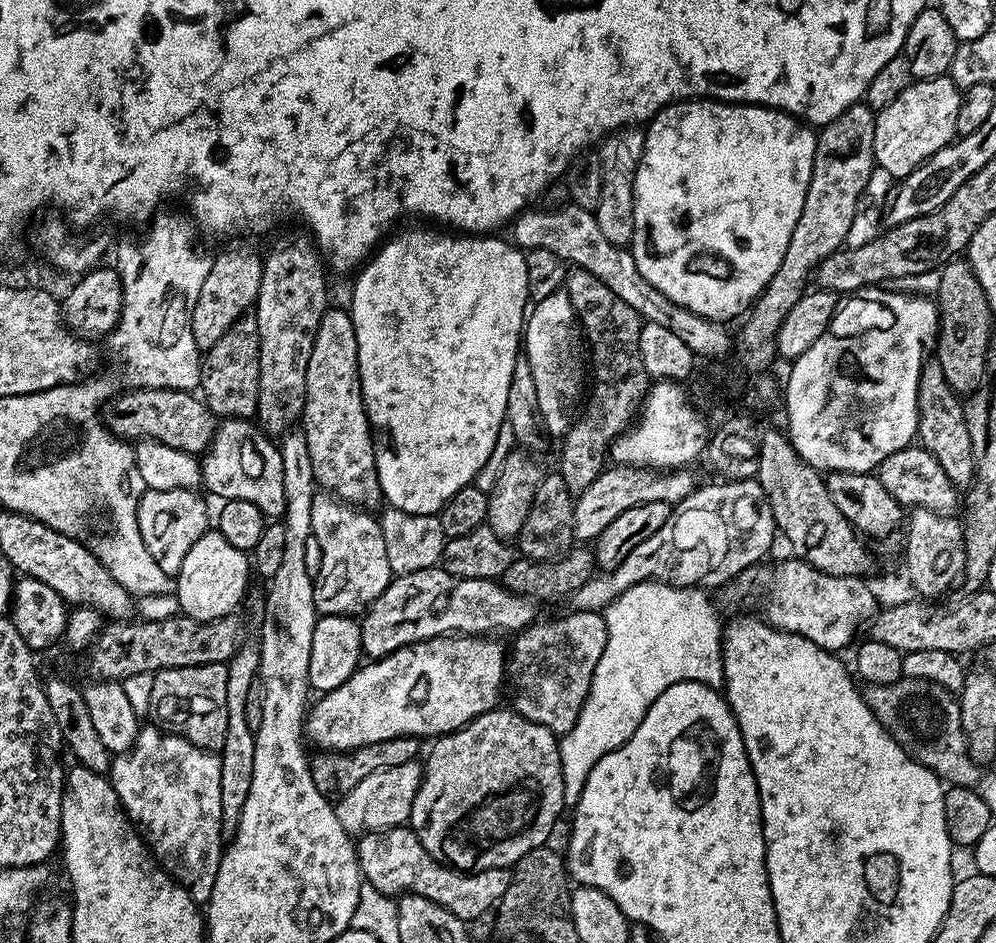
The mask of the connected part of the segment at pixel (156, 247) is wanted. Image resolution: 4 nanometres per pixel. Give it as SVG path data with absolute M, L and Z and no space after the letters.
M164 211L152 217L148 233L137 244L124 244L116 252L115 263L124 282L124 309L106 343L124 363L125 385L192 392L200 388L202 371L202 352L194 340L192 315L212 260L196 249L197 225L183 211Z

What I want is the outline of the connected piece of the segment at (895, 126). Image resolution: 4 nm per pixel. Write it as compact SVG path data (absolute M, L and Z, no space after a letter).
M951 76L916 80L890 106L876 113L874 158L893 178L903 178L938 150L951 144L956 136L956 119L962 92Z

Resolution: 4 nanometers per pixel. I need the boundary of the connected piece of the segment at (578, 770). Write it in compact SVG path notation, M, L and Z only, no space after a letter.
M647 580L645 584L632 584L630 586L630 590L626 590L621 596L618 597L617 600L614 602L610 602L608 604L608 607L603 609L602 615L604 617L604 621L606 622L606 634L608 637L606 638L606 650L602 650L602 658L598 658L598 666L594 666L594 678L592 679L592 682L590 684L590 694L586 698L586 702L584 703L584 706L580 713L578 714L578 722L574 724L572 729L569 732L563 733L559 737L560 742L560 757L562 758L562 778L564 779L564 802L565 805L568 806L575 806L578 802L580 795L582 794L584 787L586 786L586 780L588 778L588 775L592 770L594 770L594 766L598 762L600 758L605 756L606 754L610 754L614 751L615 748L620 748L622 745L625 744L626 741L634 734L634 730L638 730L638 726L642 722L642 718L646 718L646 710L650 710L650 706L655 702L658 697L660 697L661 694L663 694L666 689L668 689L670 686L674 686L678 682L686 682L687 680L693 680L694 682L698 682L699 684L705 684L707 688L715 688L717 690L723 689L724 686L724 628L722 627L722 620L720 624L720 616L718 613L716 613L717 605L714 603L712 605L712 600L707 591L705 589L697 586L694 588L673 588L671 584L662 584L658 580Z

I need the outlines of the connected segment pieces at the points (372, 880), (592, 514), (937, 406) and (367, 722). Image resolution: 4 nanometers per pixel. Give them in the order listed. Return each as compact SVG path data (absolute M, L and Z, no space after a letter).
M408 826L363 833L356 844L356 857L360 863L361 877L375 890L393 898L405 894L430 898L430 902L438 902L465 922L473 922L491 908L493 911L512 881L512 873L506 868L465 874L449 868L447 864L441 864L424 849L422 842Z
M608 466L582 493L575 497L574 530L575 539L592 542L596 537L626 510L642 506L646 502L666 502L673 506L680 503L697 487L698 481L691 476L688 468L675 470L656 470L651 468L629 468L627 466Z
M925 363L924 368L920 371L918 414L920 415L920 427L918 429L919 443L934 457L938 462L938 466L942 466L942 470L946 470L946 478L950 478L950 482L955 484L957 489L967 489L972 481L976 479L974 446L970 446L970 430L966 426L964 404L961 397L952 391L950 382L946 382L946 374L942 372L942 366L938 363Z
M463 634L439 636L399 648L389 656L365 663L357 668L349 680L342 682L342 686L321 695L320 701L311 705L306 716L307 739L311 743L313 740L320 750L353 752L364 744L386 742L399 736L439 738L448 732L465 728L474 718L497 707L500 687L505 687L506 648L496 640L499 639Z

